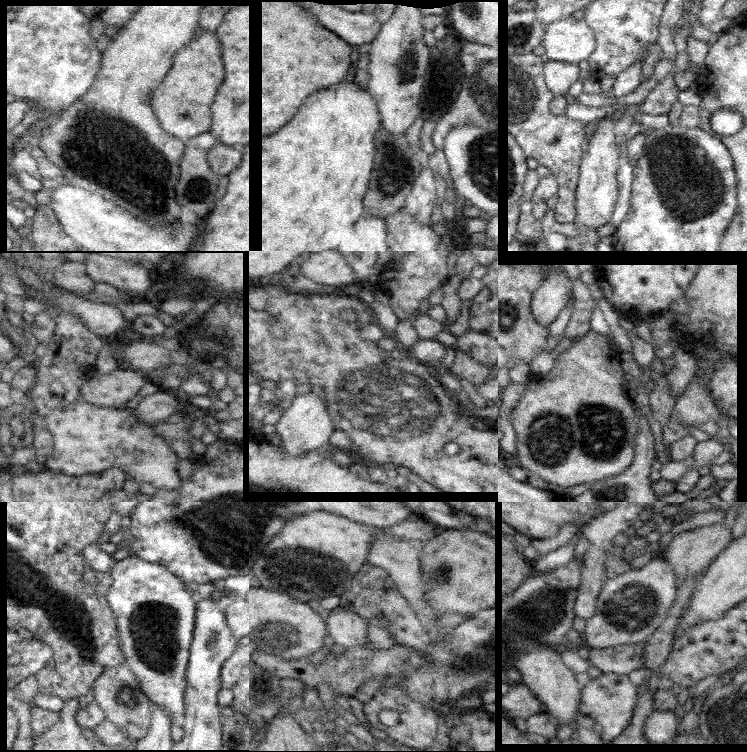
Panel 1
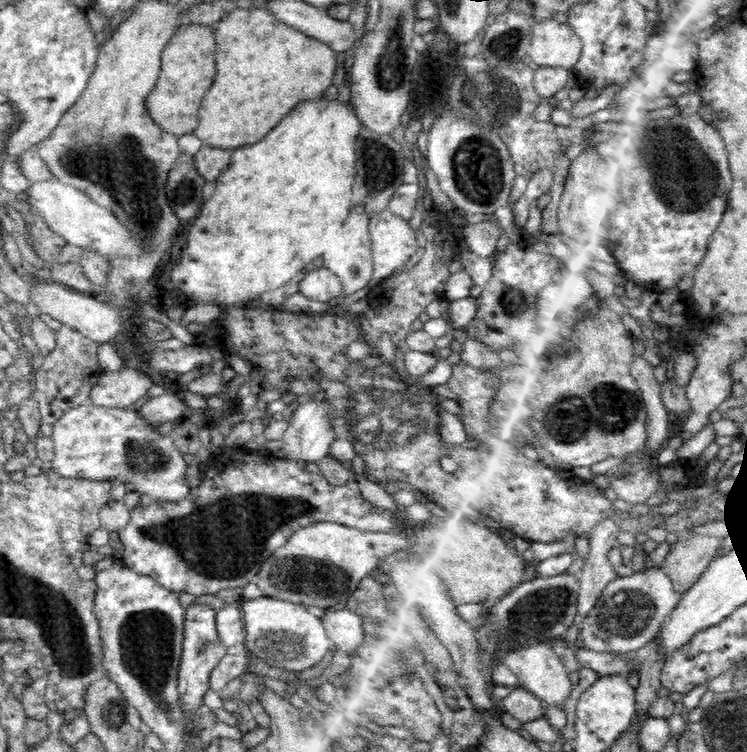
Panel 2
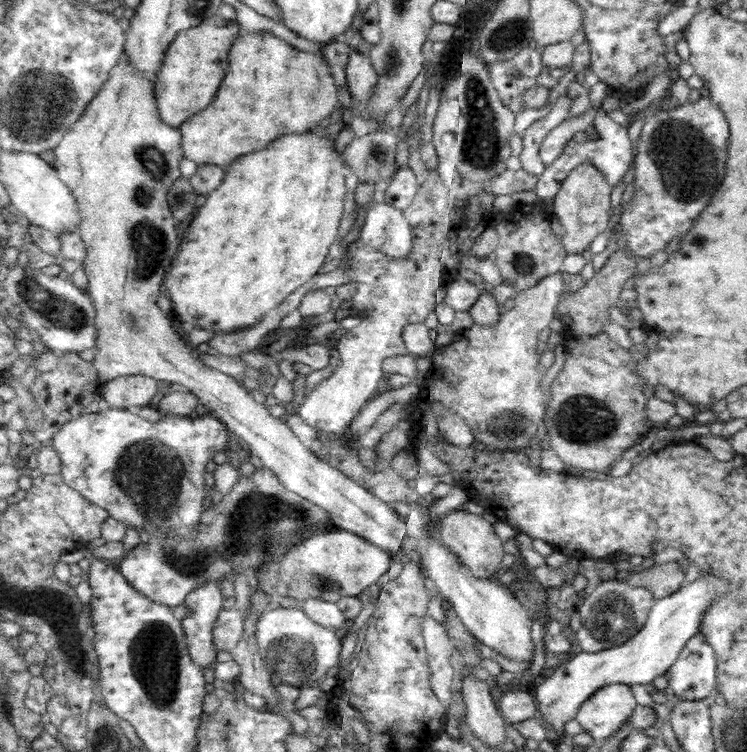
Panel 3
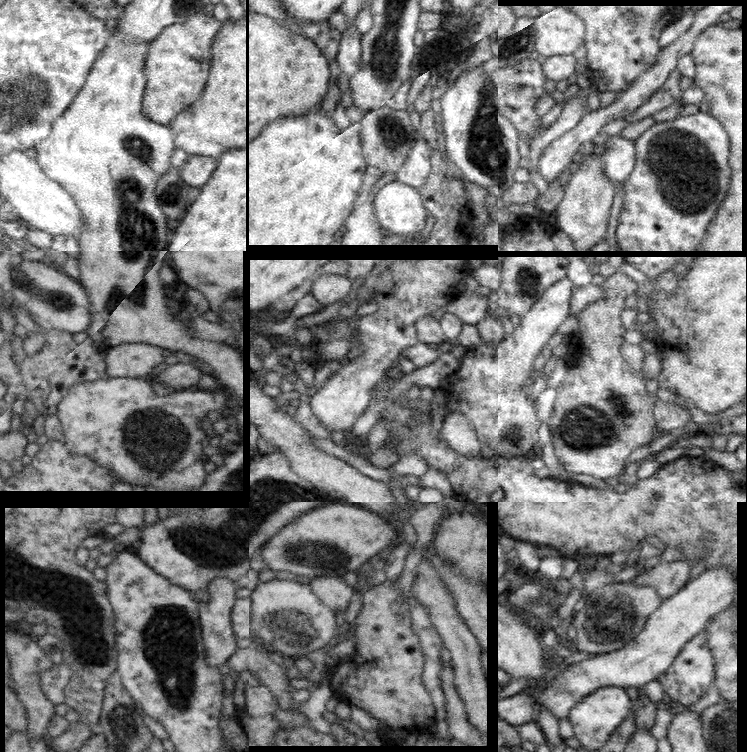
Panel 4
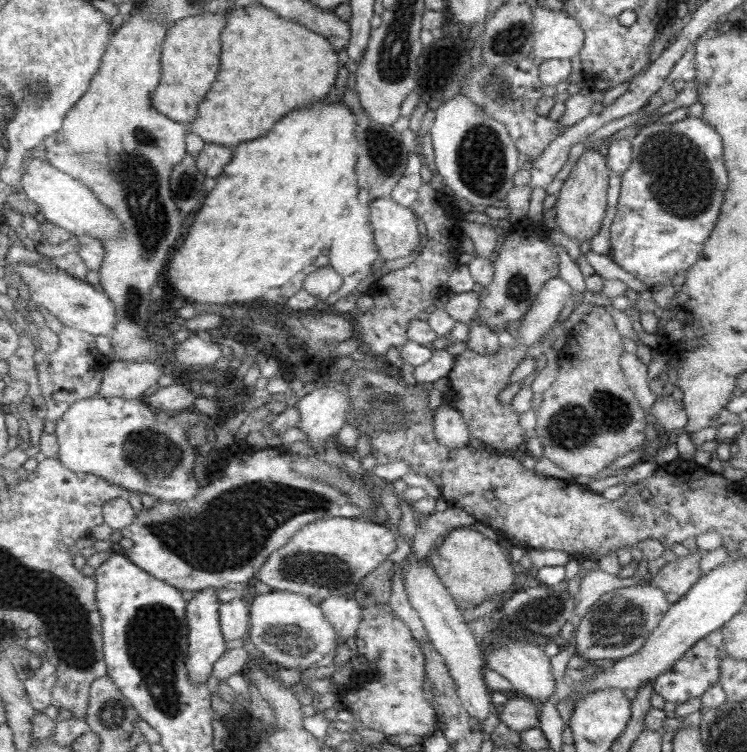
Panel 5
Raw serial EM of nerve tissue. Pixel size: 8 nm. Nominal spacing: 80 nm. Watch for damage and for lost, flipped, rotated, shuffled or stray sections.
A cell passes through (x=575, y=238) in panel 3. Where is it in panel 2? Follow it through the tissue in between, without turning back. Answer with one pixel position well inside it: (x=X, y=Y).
(x=585, y=206)

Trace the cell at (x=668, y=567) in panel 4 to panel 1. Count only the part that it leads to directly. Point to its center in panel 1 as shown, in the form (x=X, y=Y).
(x=690, y=553)

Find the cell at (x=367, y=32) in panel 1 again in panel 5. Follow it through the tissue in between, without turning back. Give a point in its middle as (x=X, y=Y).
(x=284, y=1)

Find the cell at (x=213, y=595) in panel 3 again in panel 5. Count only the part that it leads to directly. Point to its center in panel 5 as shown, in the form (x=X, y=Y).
(x=207, y=643)

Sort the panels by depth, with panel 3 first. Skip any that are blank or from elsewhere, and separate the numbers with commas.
3, 4, 5, 2, 1

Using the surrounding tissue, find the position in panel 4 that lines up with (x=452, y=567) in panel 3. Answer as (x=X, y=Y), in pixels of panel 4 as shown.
(x=448, y=565)

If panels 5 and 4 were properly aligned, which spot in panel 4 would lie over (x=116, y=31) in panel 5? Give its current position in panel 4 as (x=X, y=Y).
(x=103, y=38)

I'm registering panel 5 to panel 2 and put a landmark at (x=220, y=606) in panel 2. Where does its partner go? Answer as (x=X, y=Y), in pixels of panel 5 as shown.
(x=223, y=599)

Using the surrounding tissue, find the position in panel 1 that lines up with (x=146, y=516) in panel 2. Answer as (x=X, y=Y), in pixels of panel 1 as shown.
(x=156, y=507)

